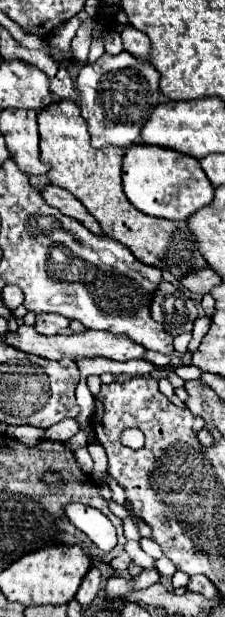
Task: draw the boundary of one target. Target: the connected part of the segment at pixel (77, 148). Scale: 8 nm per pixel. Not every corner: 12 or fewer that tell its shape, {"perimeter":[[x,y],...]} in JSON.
{"perimeter":[[73,100],[39,112],[40,159],[147,266],[207,268],[187,222],[131,206],[123,150],[91,148]]}

